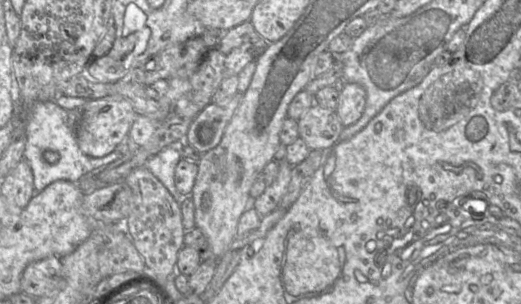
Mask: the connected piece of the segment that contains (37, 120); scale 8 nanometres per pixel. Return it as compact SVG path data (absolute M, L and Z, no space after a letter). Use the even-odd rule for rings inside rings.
M55 100L32 103L24 112L24 122L27 136L24 159L33 172L35 193L61 179L78 183L86 174L99 171L123 154L123 146L104 157L90 157L84 154L79 148L76 130L68 125L68 110L59 106ZM46 150L57 151L60 154L59 161L55 164L46 162L43 157Z

